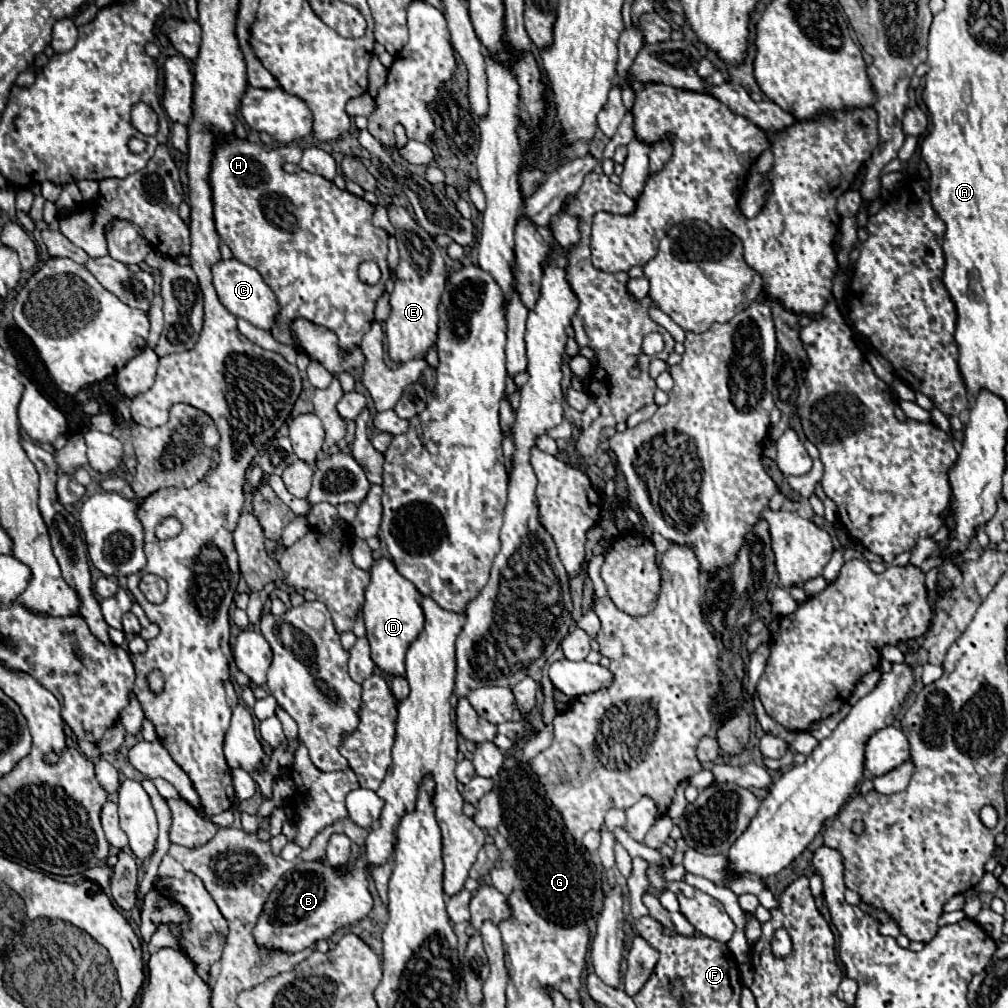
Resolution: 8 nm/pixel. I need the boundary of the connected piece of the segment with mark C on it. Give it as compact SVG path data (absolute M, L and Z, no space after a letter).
M230 259L230 261L218 261L214 267L212 267L212 275L214 275L214 287L216 287L216 293L222 301L222 305L236 317L242 317L246 321L250 321L254 327L260 327L264 331L270 331L274 321L276 321L276 315L280 311L280 303L276 299L276 295L272 293L272 289L264 283L264 279L260 277L260 273L236 259Z

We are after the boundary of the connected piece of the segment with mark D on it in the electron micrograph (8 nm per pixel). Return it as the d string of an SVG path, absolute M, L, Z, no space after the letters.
M380 557L372 565L372 581L366 587L366 603L362 607L366 637L372 647L372 661L390 675L404 675L404 659L410 643L424 629L424 613L420 607L422 595L412 581L402 577L394 563L386 557Z

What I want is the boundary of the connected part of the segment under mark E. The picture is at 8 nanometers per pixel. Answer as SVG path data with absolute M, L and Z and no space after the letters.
M388 203L386 211L396 229L394 237L398 239L400 263L396 267L396 285L390 293L390 317L384 321L384 331L388 337L390 357L406 363L410 359L424 357L430 345L436 341L438 305L446 287L446 265L434 239L416 223L408 209Z

